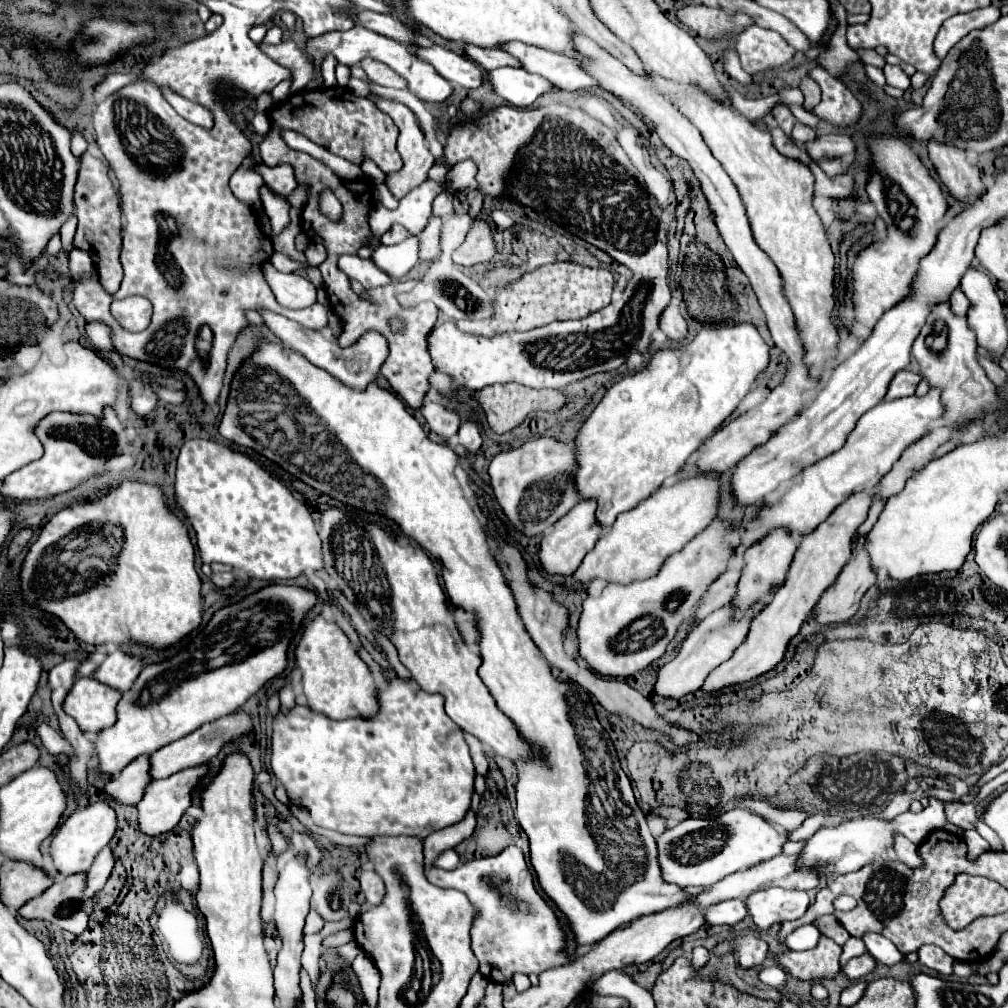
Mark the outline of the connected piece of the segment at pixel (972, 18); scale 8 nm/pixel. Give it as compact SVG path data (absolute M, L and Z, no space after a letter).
M986 6L986 8L974 10L974 12L956 14L956 16L948 18L942 24L942 28L940 28L940 32L936 34L936 40L934 40L936 56L942 60L948 54L948 50L958 40L962 40L968 32L984 28L988 24L994 24L998 18L1000 18L1000 8L996 8L996 6Z

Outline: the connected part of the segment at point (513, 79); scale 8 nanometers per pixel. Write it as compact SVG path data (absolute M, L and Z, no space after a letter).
M510 66L490 70L486 80L492 84L492 90L498 96L508 100L512 106L520 108L530 106L540 94L556 88L554 84L536 74L528 74L522 68L510 68Z

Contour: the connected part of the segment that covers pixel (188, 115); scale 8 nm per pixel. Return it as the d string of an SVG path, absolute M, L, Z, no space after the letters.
M164 92L164 96L172 102L172 106L178 110L178 114L194 124L204 124L204 126L212 126L212 116L208 114L208 110L204 110L202 106L190 102L190 100L184 100L182 96L178 94L172 94L172 92Z

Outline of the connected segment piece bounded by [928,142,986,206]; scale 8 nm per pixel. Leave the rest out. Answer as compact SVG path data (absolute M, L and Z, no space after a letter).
M930 142L928 156L942 184L954 200L970 206L984 196L986 186L980 180L980 172L976 166L970 166L966 162L966 154L962 150L952 150L952 146L940 146L936 142Z

